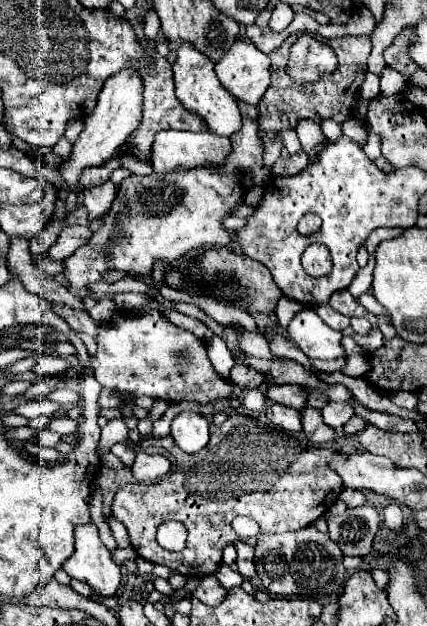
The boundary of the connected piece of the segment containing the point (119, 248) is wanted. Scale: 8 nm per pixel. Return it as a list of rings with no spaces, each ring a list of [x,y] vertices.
[[[239,102],[239,108],[243,126],[231,136],[233,150],[221,164],[219,172],[195,168],[179,170],[179,174],[129,174],[119,184],[115,204],[107,214],[103,214],[101,228],[95,230],[89,242],[79,246],[73,256],[63,260],[71,294],[79,294],[79,298],[91,296],[89,284],[101,282],[107,270],[121,270],[129,278],[149,276],[155,262],[177,266],[189,256],[189,252],[201,246],[211,248],[231,244],[229,232],[221,226],[219,220],[227,216],[237,202],[243,200],[243,188],[237,182],[237,174],[247,170],[257,186],[263,186],[271,176],[271,172],[265,170],[261,162],[263,152],[257,134],[257,108],[247,106],[247,102]]]

